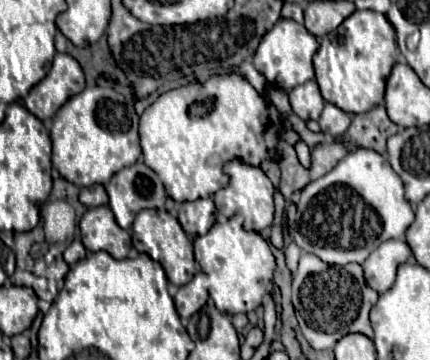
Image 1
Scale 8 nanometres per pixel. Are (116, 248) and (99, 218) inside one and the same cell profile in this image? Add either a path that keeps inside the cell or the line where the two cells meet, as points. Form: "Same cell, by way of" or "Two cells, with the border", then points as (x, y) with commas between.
Same cell, by way of (116, 231)

